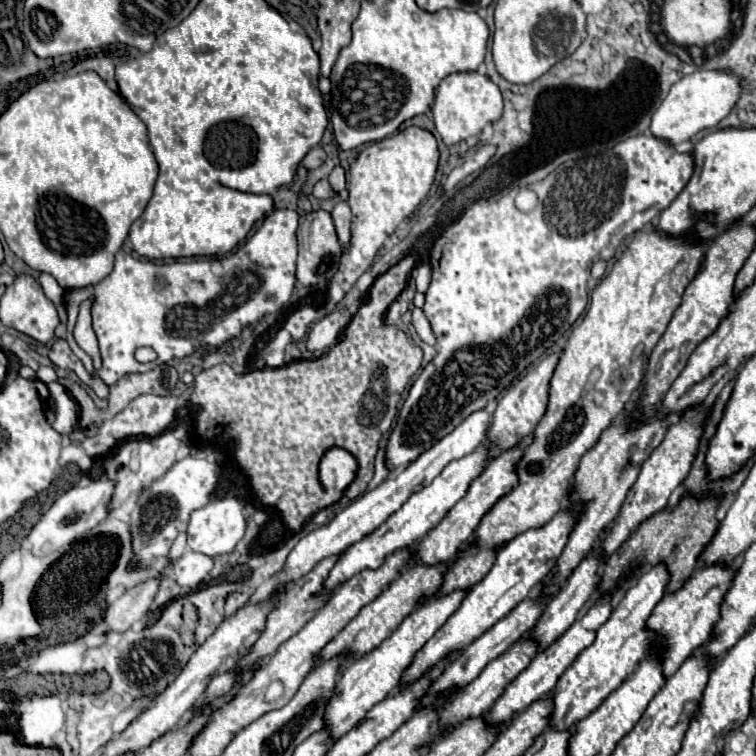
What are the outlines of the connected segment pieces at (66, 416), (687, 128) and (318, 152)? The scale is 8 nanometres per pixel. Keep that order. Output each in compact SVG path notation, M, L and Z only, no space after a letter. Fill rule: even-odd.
M58 382L48 384L50 396L56 402L56 422L54 428L60 434L70 434L74 430L74 426L78 424L78 406L74 404L72 396L66 392L64 386L60 386Z
M700 70L700 72L688 74L670 88L670 94L654 112L650 122L650 132L652 136L676 146L684 140L690 140L700 130L718 126L718 122L726 118L728 112L734 108L734 104L738 102L738 96L740 96L738 78L728 72Z
M316 146L316 148L312 148L312 150L304 156L302 166L304 166L306 170L314 170L314 168L318 168L318 166L324 162L324 158L326 158L326 154L324 154L322 146Z

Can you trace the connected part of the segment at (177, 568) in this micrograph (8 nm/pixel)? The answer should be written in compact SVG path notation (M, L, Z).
M188 550L182 558L174 564L174 578L180 586L186 588L198 588L200 582L204 582L214 566L214 560L210 556L202 556L200 552Z

